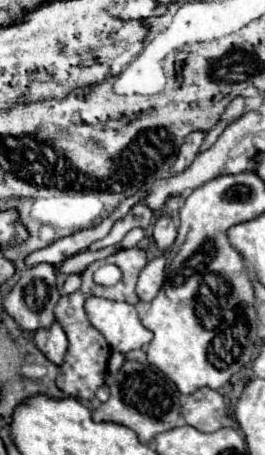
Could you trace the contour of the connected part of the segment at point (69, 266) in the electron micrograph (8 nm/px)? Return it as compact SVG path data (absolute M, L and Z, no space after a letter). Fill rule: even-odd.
M118 245L100 249L100 251L82 251L82 253L70 257L70 259L66 259L56 271L58 271L58 273L66 273L66 275L70 275L70 273L82 273L92 261L102 259L102 257L108 257L108 255L112 255L116 249L118 249Z

